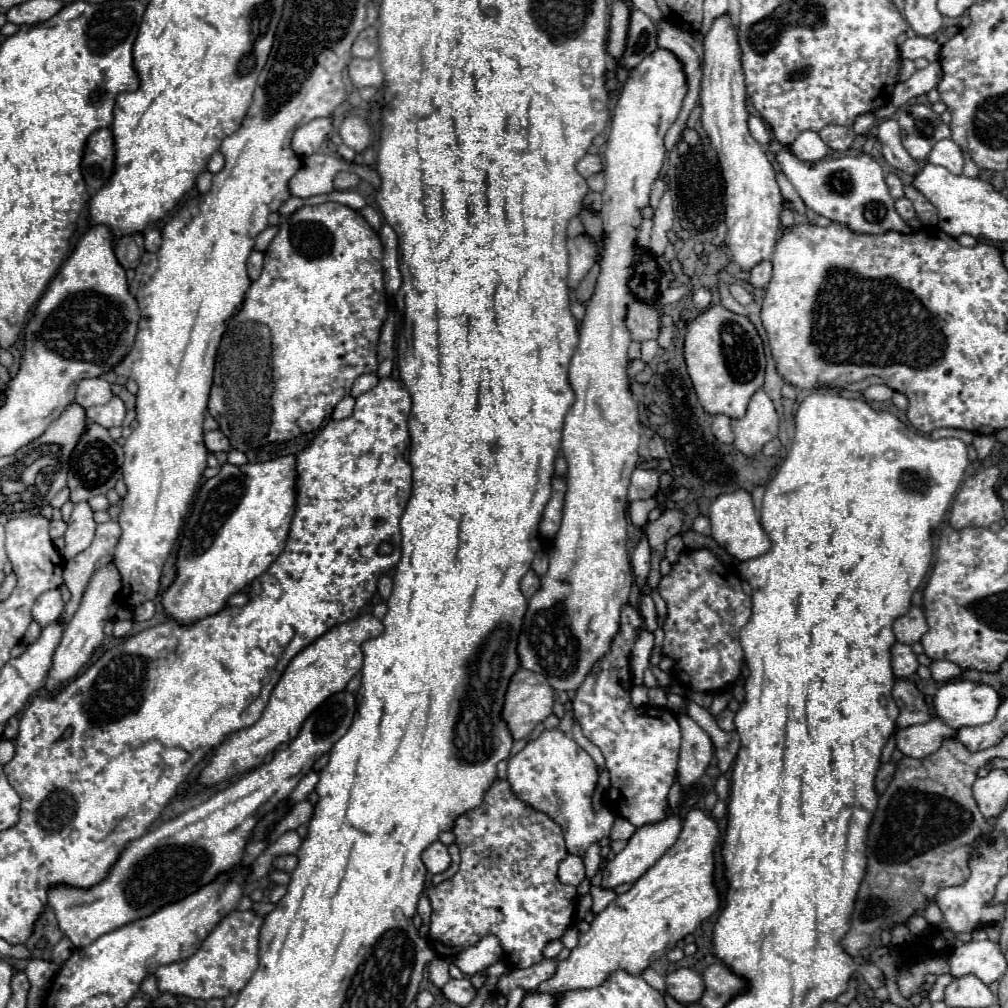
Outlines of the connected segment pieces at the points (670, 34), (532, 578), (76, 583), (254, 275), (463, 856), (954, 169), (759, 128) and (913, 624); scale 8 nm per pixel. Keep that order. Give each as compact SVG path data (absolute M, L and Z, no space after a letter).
M660 21L658 23L660 33L658 33L658 47L660 49L668 49L670 53L674 53L686 73L686 85L688 85L688 93L684 97L682 103L682 111L678 115L678 121L668 129L668 135L664 137L666 147L674 147L680 137L682 131L686 127L686 119L690 115L690 111L694 109L694 105L698 103L698 91L700 91L700 81L702 81L702 43L694 41L694 37L688 31L682 31L678 27L674 27L668 21Z
M528 571L528 573L524 575L524 579L522 579L520 587L522 587L524 597L526 597L526 599L530 599L530 597L540 589L540 577L538 577L534 571Z
M116 521L100 523L96 527L96 537L94 537L92 545L86 551L82 551L78 557L74 557L72 561L66 563L64 583L68 585L72 599L64 607L64 613L62 613L64 623L68 623L70 617L76 613L80 599L84 595L84 589L86 589L90 577L94 575L94 571L110 559L110 553L114 551L118 537L120 537L120 525Z
M252 251L248 257L248 277L252 281L256 281L262 273L262 263L264 263L264 255L260 251Z
M496 781L484 803L458 817L454 825L456 845L460 847L460 869L454 877L442 881L438 887L426 889L426 895L432 903L432 919L430 919L430 945L432 949L444 957L452 959L462 949L476 945L486 935L496 935L504 953L508 955L508 963L514 967L532 967L544 959L542 951L550 941L556 941L564 935L564 931L574 923L574 901L576 887L564 885L558 881L558 865L568 855L562 829L550 821L544 813L538 813L518 801L514 797L508 781Z
M942 139L938 141L930 155L928 155L928 161L934 163L934 165L942 165L946 167L950 173L954 175L960 175L962 173L962 167L964 167L964 157L962 157L962 149L952 141L952 139Z
M750 115L750 117L748 117L748 129L750 129L752 137L754 137L758 143L762 143L762 145L768 143L768 129L766 129L766 125L764 125L764 121L762 121L760 117Z
M910 607L910 611L906 615L902 615L894 621L896 641L906 643L906 645L920 641L920 637L926 631L928 631L928 625L926 625L926 617L924 617L922 607Z

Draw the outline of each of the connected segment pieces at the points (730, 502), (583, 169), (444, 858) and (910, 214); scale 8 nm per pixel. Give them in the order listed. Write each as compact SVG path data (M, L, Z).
M736 489L734 493L718 495L716 501L710 505L710 523L712 523L712 537L716 539L716 543L720 543L730 555L734 555L740 561L760 557L770 549L770 539L756 517L752 495L746 489Z
M586 155L586 157L582 157L582 159L576 163L576 171L578 171L584 179L588 179L588 177L594 175L594 173L600 173L600 171L602 171L602 157L600 157L600 155Z
M436 841L434 845L430 845L424 853L422 853L422 861L428 869L428 873L436 875L436 873L444 873L450 867L450 853L448 847L442 845L440 841Z
M902 197L902 199L896 201L896 213L898 213L904 221L914 219L914 207L912 207L912 203L910 203L906 197Z

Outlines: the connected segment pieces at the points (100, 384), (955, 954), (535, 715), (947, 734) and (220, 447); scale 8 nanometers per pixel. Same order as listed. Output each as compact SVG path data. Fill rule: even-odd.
M102 377L96 379L82 379L78 383L78 393L76 393L76 403L82 405L84 409L94 407L94 405L104 405L112 399L110 383Z
M990 939L970 941L952 949L948 953L948 965L952 977L976 975L986 985L998 981L1006 971L1006 959Z
M518 669L508 685L502 717L514 739L524 739L530 731L552 715L552 687L540 673Z
M938 717L922 725L912 725L906 729L896 729L896 747L908 757L928 757L938 751L944 739L956 737L956 731L942 723Z
M208 431L204 433L204 443L206 443L206 449L210 453L216 453L216 451L230 451L230 443L226 439L226 435L222 431Z

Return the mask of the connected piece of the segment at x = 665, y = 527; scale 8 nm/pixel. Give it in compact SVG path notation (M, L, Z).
M664 509L660 519L648 523L644 533L652 547L652 563L654 565L660 563L660 559L664 557L666 541L680 533L682 523L684 523L684 511L680 511L680 509Z

